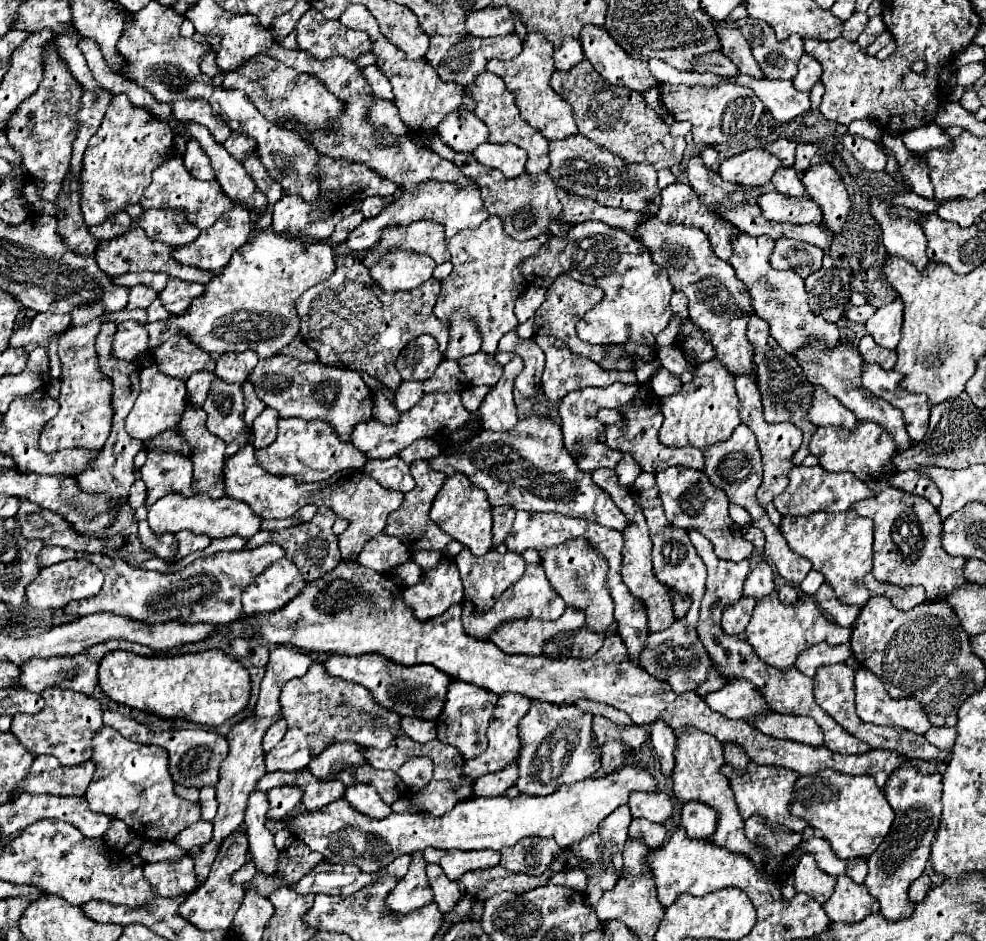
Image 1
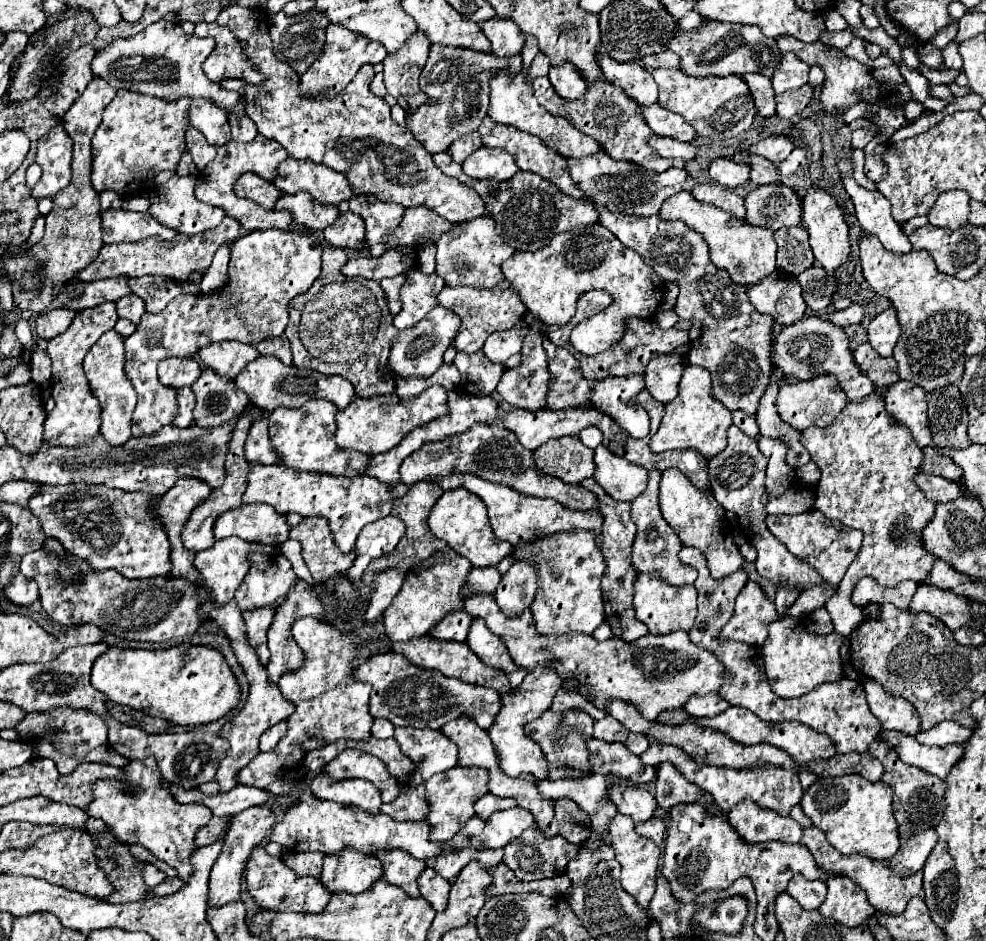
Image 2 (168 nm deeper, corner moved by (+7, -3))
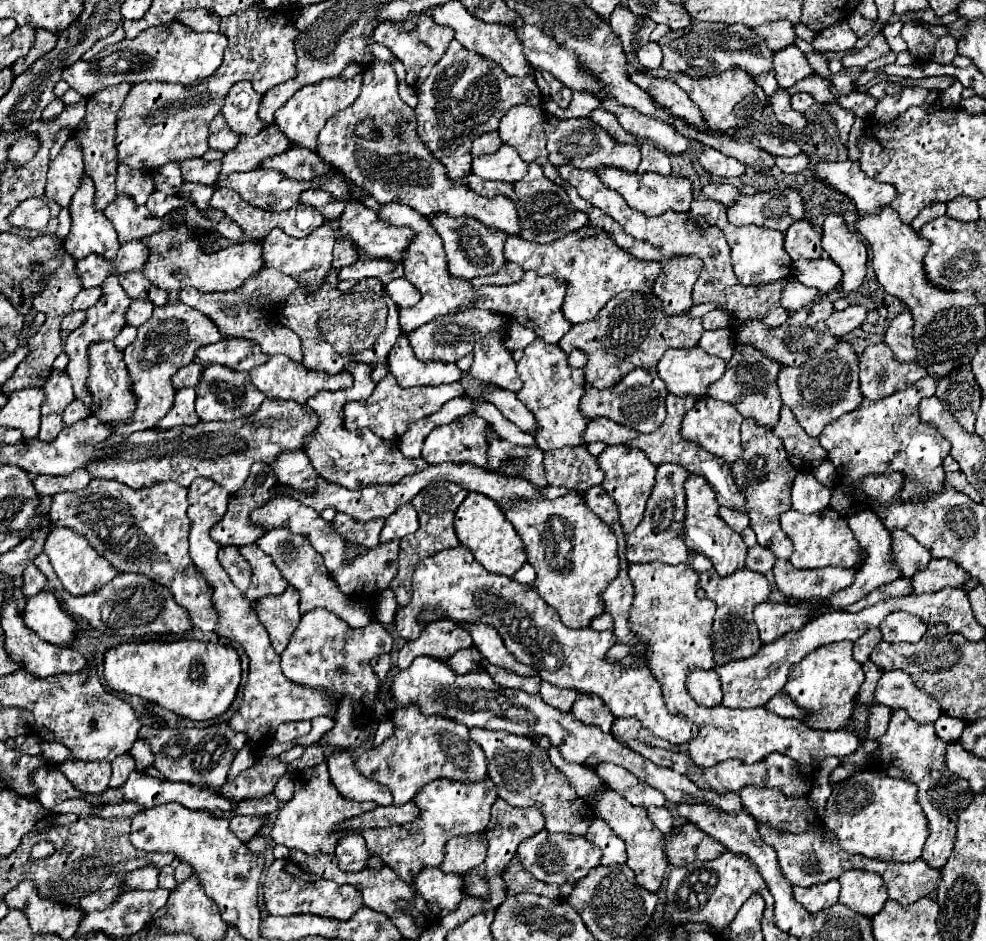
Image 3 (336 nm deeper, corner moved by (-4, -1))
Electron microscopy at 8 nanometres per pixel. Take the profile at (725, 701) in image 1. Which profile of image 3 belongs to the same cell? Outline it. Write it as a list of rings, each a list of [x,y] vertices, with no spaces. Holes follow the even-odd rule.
[[[696,669],[688,675],[688,683],[686,683],[688,693],[692,695],[692,699],[702,705],[702,707],[716,707],[722,705],[722,691],[720,691],[720,681],[716,679],[714,669],[702,671]]]

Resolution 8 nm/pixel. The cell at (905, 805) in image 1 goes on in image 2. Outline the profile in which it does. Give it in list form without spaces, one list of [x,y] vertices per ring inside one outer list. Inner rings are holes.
[[[875,737],[873,745],[869,747],[869,753],[873,757],[877,757],[885,767],[881,781],[889,783],[893,787],[893,791],[895,791],[895,795],[893,795],[893,811],[895,811],[895,819],[897,819],[897,825],[899,825],[901,849],[887,863],[899,875],[917,873],[919,869],[923,869],[929,853],[933,851],[933,847],[937,843],[935,825],[941,821],[943,811],[945,811],[945,797],[943,797],[945,795],[945,781],[939,779],[939,777],[933,777],[931,773],[925,773],[923,769],[905,765],[897,757],[897,751],[891,745],[885,745],[885,741],[881,741],[879,737]]]

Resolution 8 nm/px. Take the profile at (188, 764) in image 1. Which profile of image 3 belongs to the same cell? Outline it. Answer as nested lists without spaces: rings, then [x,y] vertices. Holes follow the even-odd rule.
[[[214,723],[202,729],[154,729],[142,727],[138,737],[148,741],[154,753],[154,767],[168,781],[184,781],[198,787],[220,789],[226,783],[226,773],[236,753],[246,745],[246,735],[232,731],[226,723]]]

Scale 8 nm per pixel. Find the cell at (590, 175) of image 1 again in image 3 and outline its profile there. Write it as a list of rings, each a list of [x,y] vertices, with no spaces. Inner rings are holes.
[[[600,167],[600,171],[596,171],[596,175],[600,177],[600,181],[618,191],[624,201],[648,215],[648,217],[656,217],[656,215],[662,215],[664,211],[668,209],[674,209],[674,211],[688,211],[690,209],[690,201],[692,201],[692,181],[688,177],[680,177],[680,175],[658,175],[658,173],[630,173],[630,171],[624,171],[624,169],[618,169],[618,167]]]

